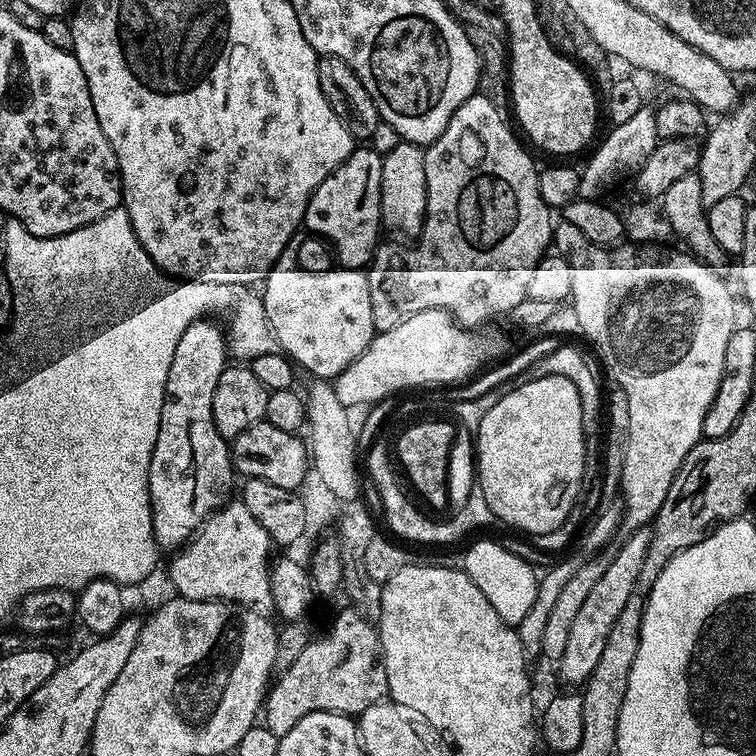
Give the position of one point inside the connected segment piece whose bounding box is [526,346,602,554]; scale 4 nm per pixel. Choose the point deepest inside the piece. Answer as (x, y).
(564, 362)

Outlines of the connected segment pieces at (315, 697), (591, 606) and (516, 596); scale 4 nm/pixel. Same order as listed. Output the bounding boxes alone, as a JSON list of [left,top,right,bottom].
[[262,606,388,736],[558,526,652,686],[462,540,537,625]]

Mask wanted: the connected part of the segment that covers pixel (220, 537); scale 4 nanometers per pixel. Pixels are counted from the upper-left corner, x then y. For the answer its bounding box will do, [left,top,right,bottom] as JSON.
[168,502,274,606]

